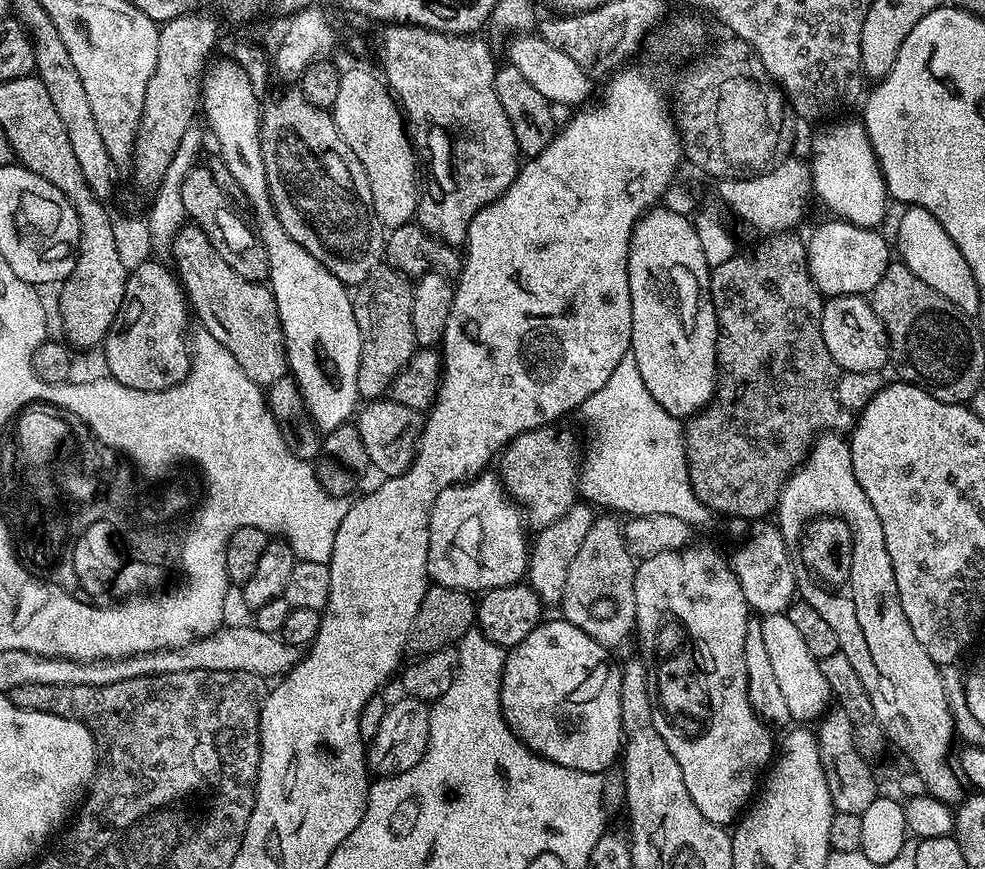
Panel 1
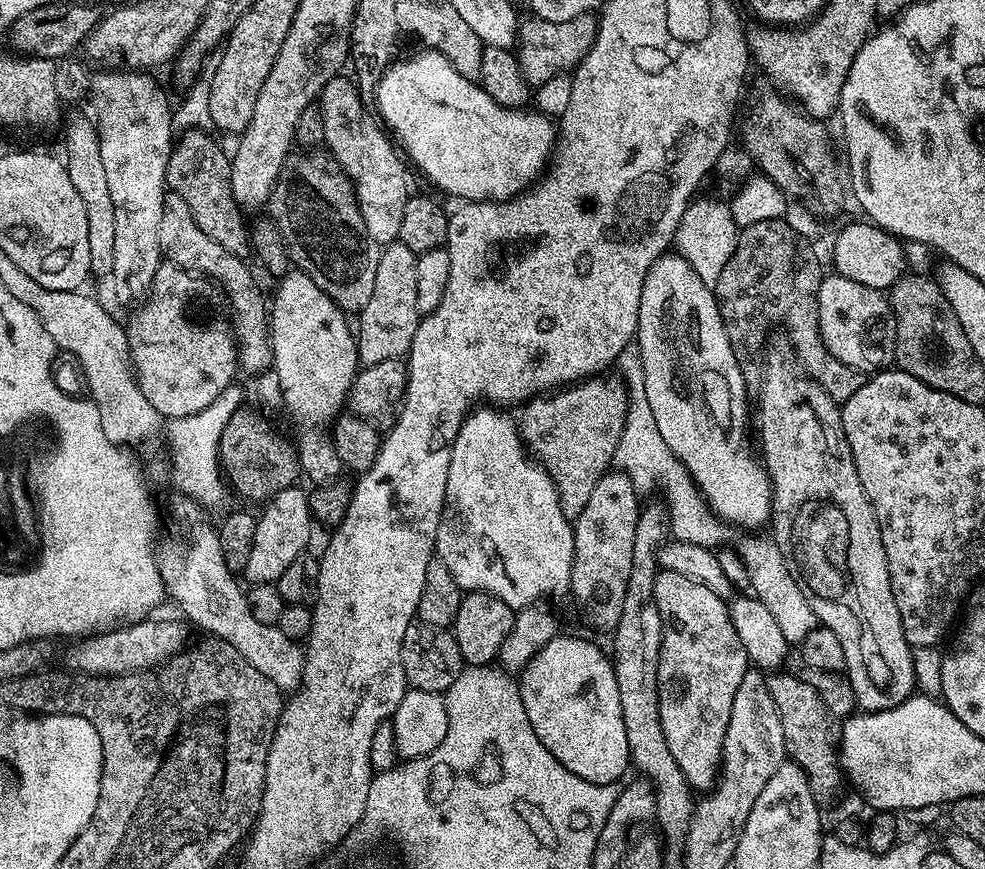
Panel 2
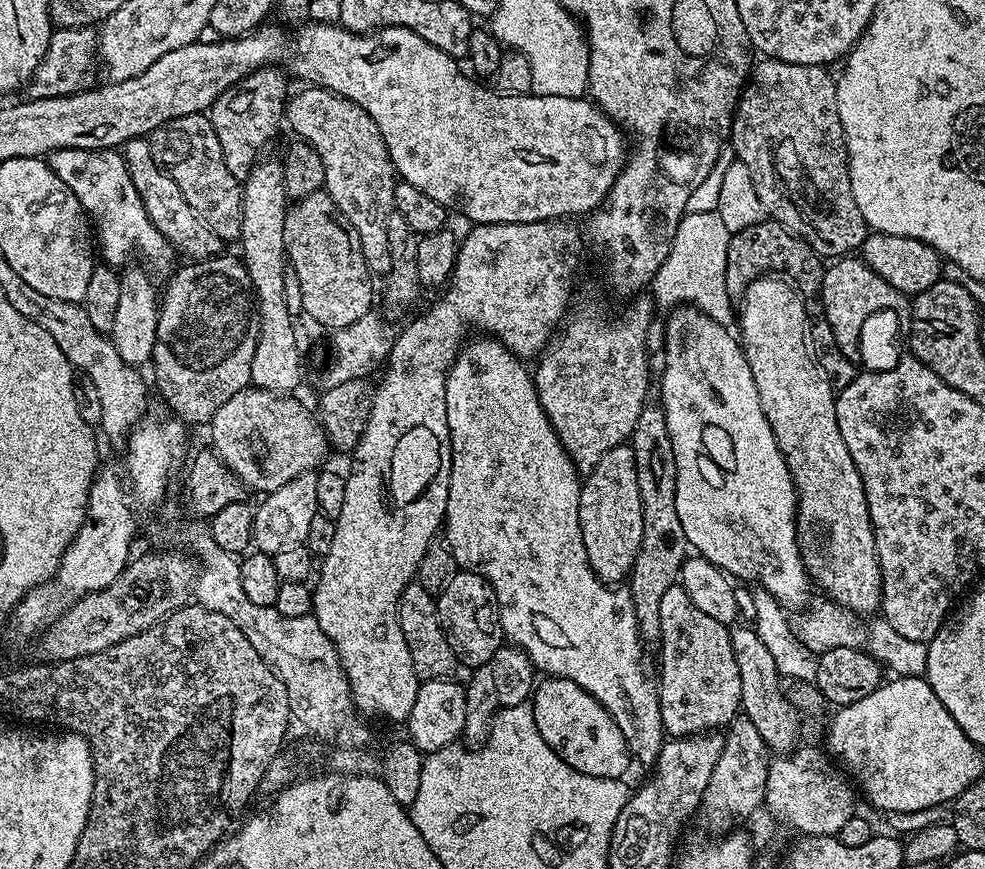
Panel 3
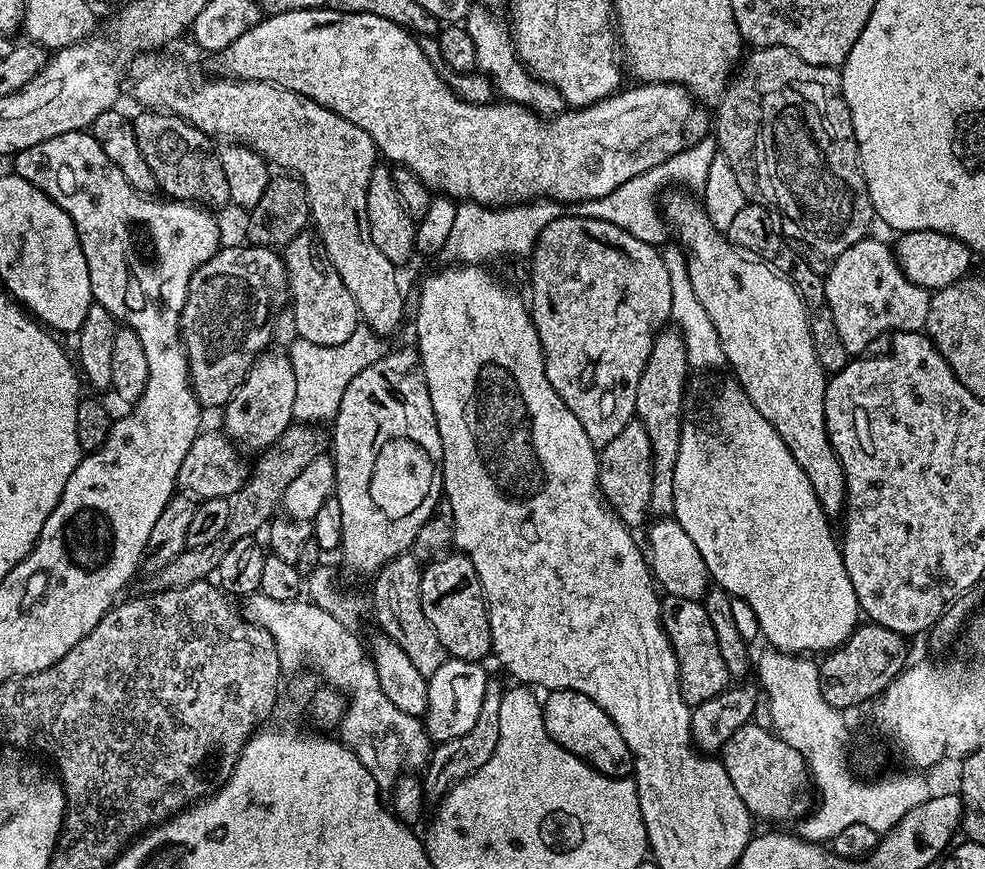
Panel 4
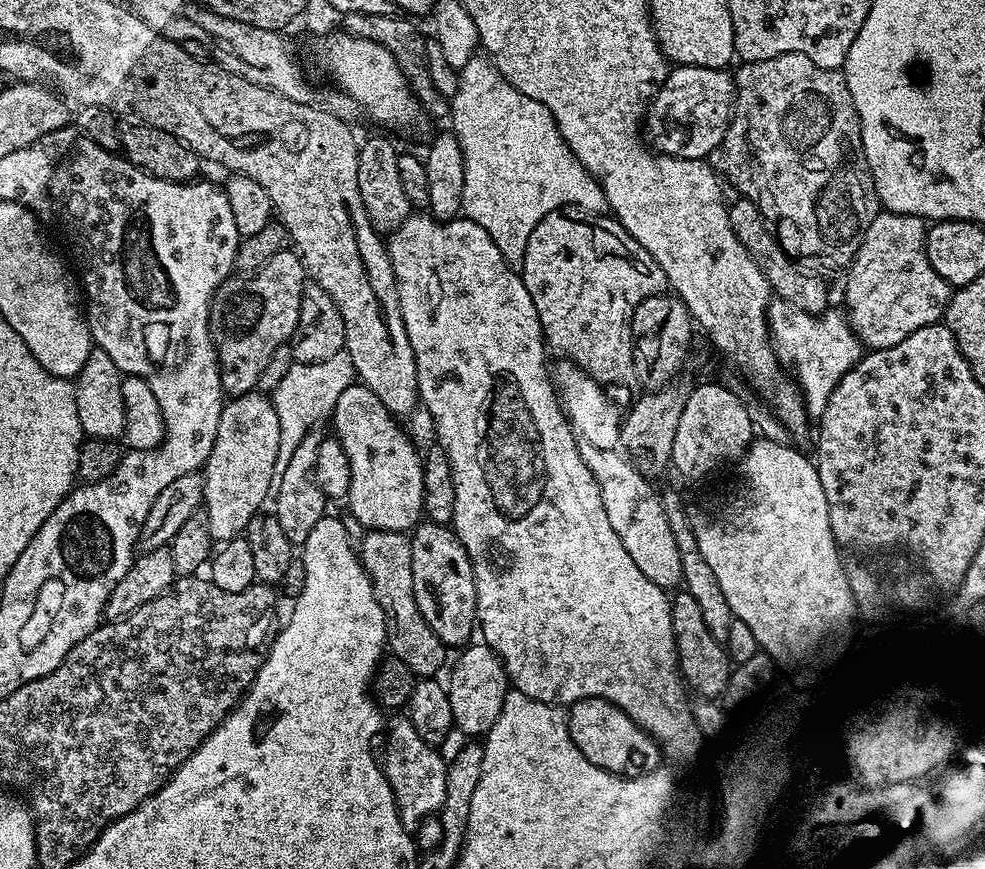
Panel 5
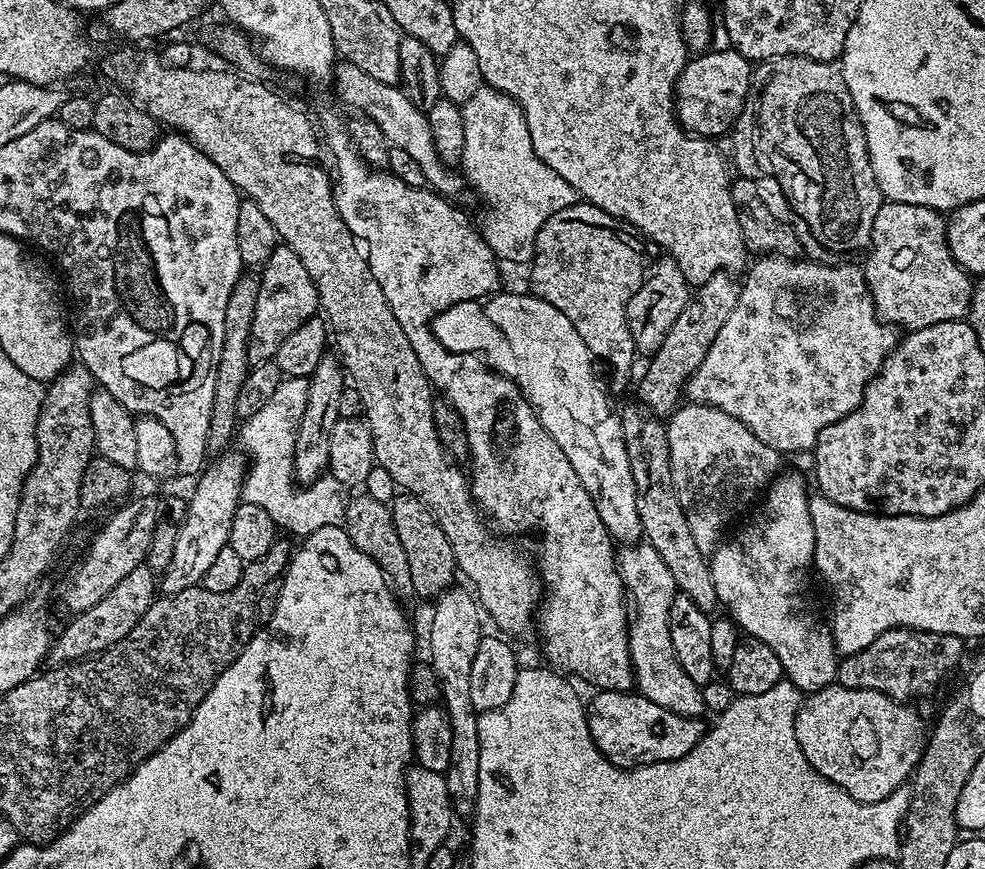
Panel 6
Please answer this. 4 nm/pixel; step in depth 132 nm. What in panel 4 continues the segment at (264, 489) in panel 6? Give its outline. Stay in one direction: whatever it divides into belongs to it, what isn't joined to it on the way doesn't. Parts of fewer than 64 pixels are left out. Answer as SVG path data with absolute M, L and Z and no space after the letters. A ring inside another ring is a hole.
M367 327L356 329L346 342L338 346L318 346L314 342L295 339L286 351L294 366L294 414L293 421L315 423L331 421L335 417L338 406L342 402L342 394L346 394L346 386L366 370L374 362L378 362L386 354L385 341Z

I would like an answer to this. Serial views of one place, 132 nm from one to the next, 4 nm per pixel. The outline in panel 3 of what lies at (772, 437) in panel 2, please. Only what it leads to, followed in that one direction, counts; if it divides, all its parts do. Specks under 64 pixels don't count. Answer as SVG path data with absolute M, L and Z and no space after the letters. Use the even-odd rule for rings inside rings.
M768 274L748 285L742 303L744 305L738 308L738 339L746 354L746 362L750 362L754 386L758 386L762 414L766 414L766 422L770 422L770 430L774 430L778 450L784 455L796 487L796 534L804 568L815 583L817 580L824 587L829 601L841 600L843 608L857 614L875 613L880 607L880 567L870 510L866 506L858 466L854 466L854 458L850 458L850 450L846 450L846 442L842 442L842 434L838 430L837 393L827 376L820 371L814 356L808 353L809 337L806 333L810 328L810 319L804 309L805 297L787 279Z

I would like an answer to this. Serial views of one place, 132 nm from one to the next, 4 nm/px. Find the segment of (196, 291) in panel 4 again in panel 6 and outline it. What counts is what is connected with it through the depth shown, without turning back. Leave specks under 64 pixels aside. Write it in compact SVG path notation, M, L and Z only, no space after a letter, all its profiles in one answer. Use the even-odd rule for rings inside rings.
M277 246L270 254L267 264L263 265L260 276L258 302L254 302L252 341L248 343L249 361L273 359L278 346L282 346L282 342L286 342L286 338L290 338L290 334L294 334L294 330L302 326L302 322L313 319L319 308L318 290L310 274L306 274L302 258L298 258L298 254L294 254L290 247Z

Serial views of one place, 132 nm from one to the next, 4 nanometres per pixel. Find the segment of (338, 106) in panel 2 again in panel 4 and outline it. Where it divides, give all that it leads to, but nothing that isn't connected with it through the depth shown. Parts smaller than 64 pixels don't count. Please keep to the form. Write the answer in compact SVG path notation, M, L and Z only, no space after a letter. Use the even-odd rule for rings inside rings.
M164 60L161 64L156 64L153 68L148 68L136 80L136 100L148 110L163 110L174 116L181 116L183 120L188 120L195 126L199 132L204 132L207 136L219 138L221 136L224 142L235 142L238 144L246 144L253 148L259 156L263 156L269 165L278 167L288 174L295 174L300 183L304 185L306 194L308 195L308 210L310 213L311 223L316 224L315 235L320 235L319 243L322 245L323 255L328 255L327 263L332 263L331 271L336 277L344 283L346 290L350 290L350 294L354 294L354 302L360 311L360 319L371 331L375 332L381 338L388 338L388 335L399 326L404 320L404 296L400 293L400 286L396 282L397 265L391 264L386 258L386 254L382 254L374 242L368 237L368 219L366 218L366 190L370 186L370 174L376 169L378 163L378 153L376 144L370 138L370 134L366 134L366 130L362 130L362 126L354 126L354 122L346 122L346 118L342 118L338 114L334 114L330 110L326 110L326 106L318 106L318 102L314 102L305 96L294 94L285 88L279 88L277 84L267 84L266 82L254 82L253 80L233 80L231 78L219 78L220 80L203 80L200 76L195 76L190 69L184 64L179 64L176 60Z

